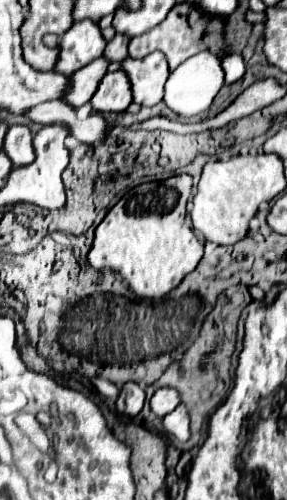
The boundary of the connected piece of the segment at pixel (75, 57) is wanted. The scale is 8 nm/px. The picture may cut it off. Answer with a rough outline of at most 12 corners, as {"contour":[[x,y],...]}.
{"contour":[[90,20],[62,36],[58,74],[74,74],[104,54],[104,38]]}

